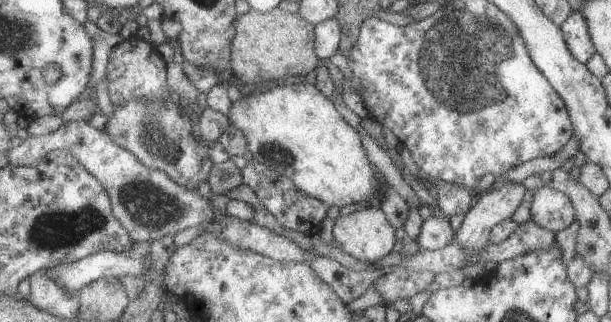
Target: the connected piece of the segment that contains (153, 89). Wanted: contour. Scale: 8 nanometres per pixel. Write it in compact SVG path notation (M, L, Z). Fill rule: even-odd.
M138 36L124 41L113 49L108 66L107 90L114 106L145 97L150 101L175 99L168 81L168 63L157 46Z

